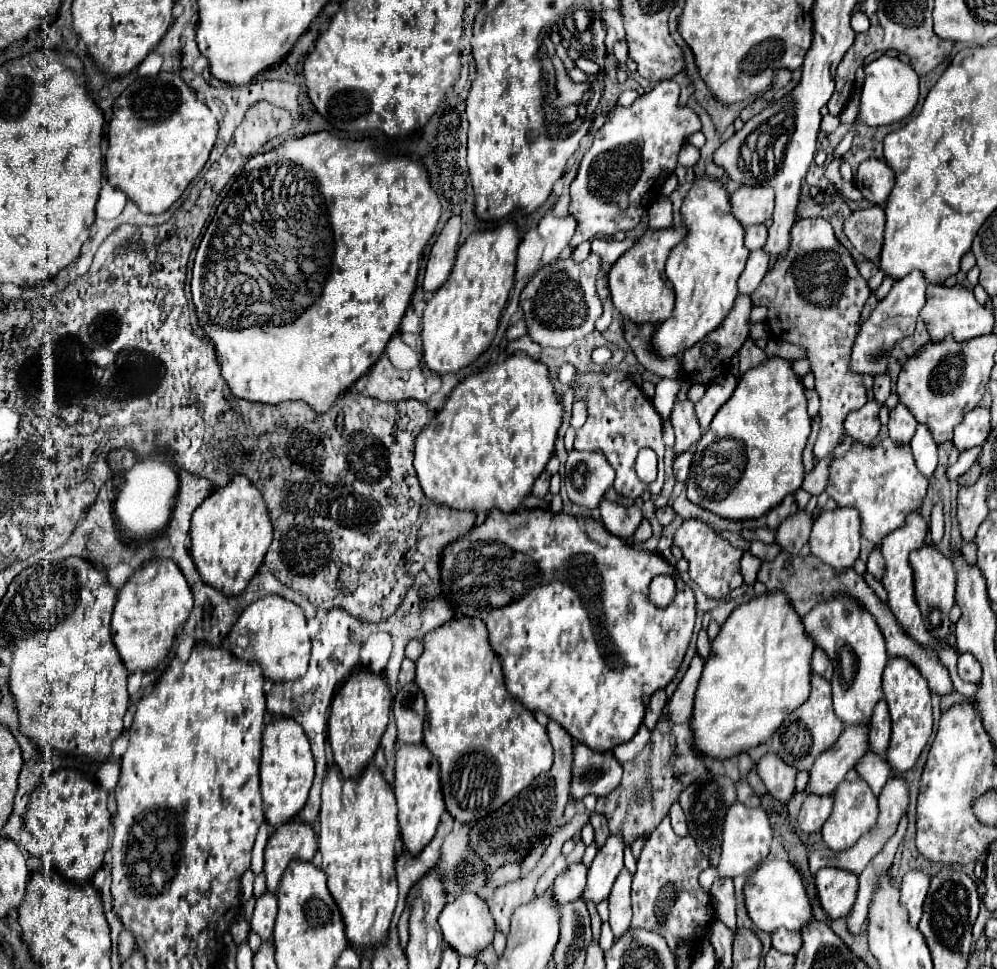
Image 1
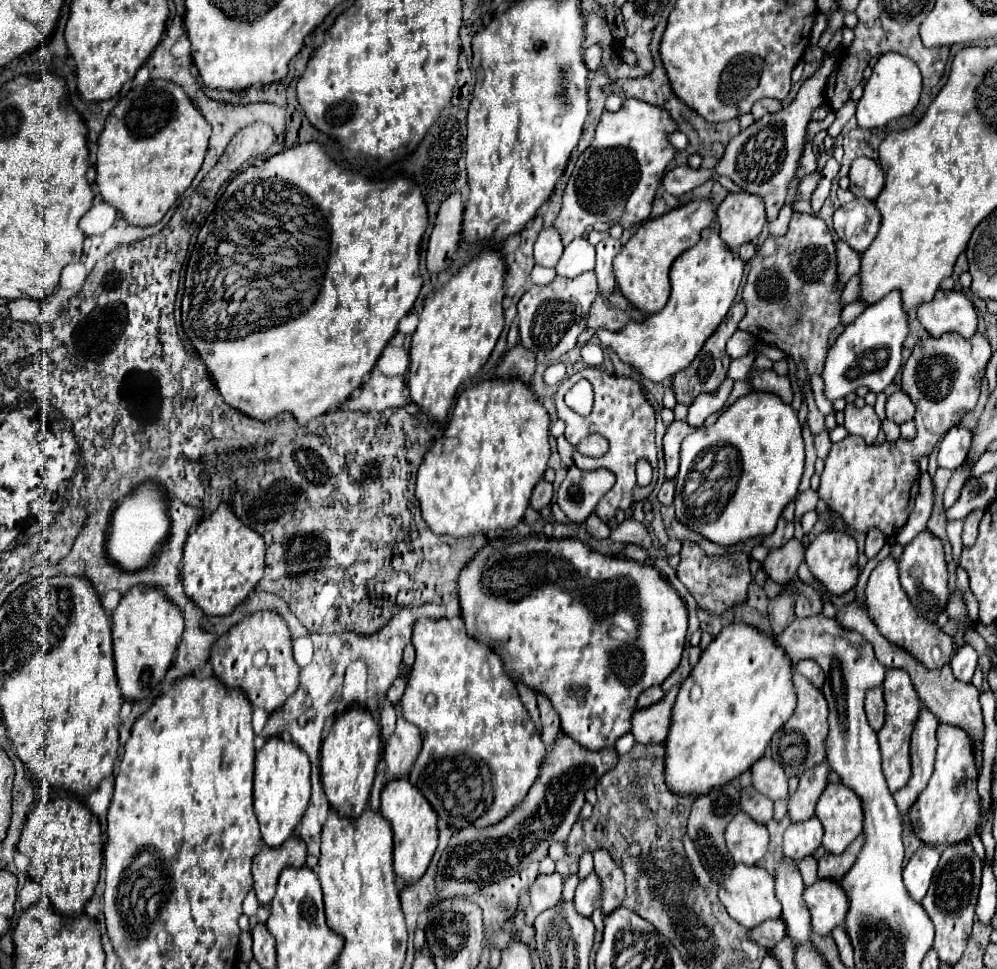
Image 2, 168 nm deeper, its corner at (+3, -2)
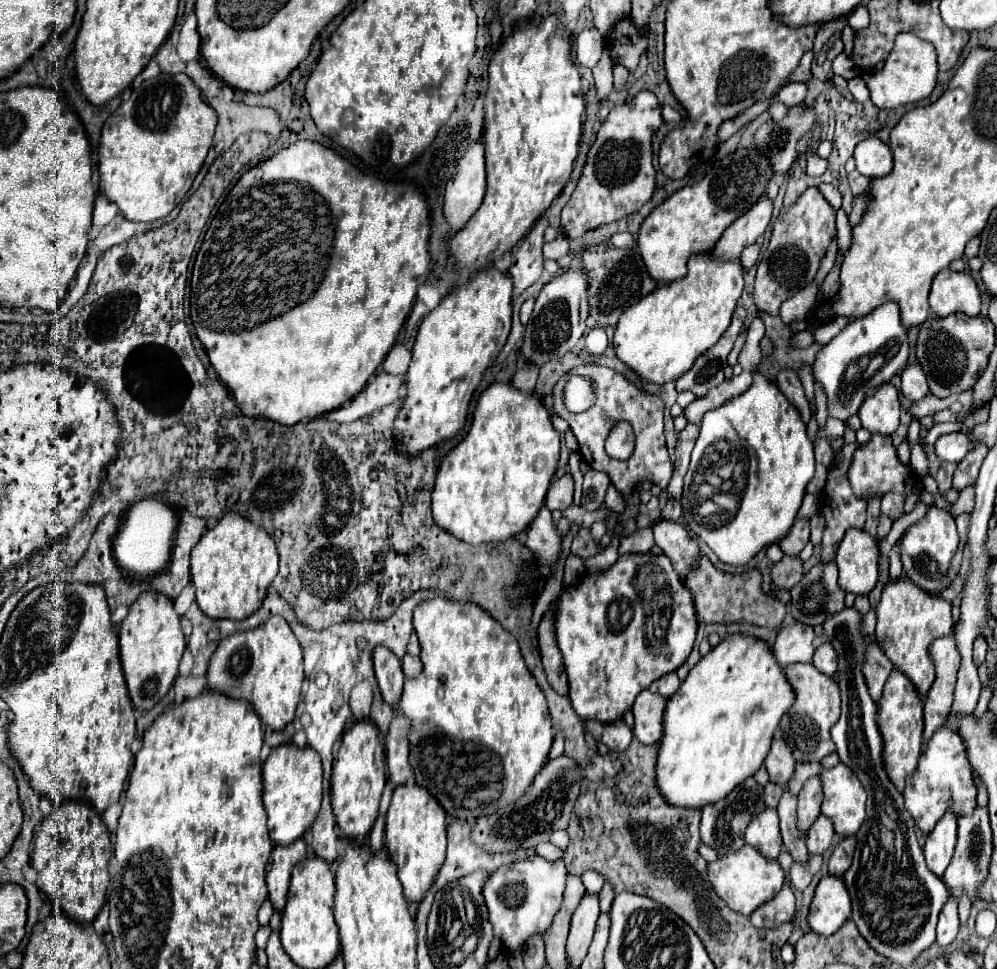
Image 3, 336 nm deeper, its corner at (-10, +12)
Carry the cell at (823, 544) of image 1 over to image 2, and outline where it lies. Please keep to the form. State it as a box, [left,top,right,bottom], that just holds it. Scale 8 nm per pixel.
[806,531,858,595]

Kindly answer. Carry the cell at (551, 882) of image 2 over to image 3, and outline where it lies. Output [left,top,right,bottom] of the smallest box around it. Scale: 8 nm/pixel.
[483,855,569,949]

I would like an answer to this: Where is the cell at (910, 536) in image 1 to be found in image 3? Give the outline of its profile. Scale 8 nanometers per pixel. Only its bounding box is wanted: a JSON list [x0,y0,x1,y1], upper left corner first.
[877,573,951,695]

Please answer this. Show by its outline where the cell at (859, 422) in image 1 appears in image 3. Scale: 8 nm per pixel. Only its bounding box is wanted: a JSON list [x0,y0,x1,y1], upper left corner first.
[859,383,899,435]

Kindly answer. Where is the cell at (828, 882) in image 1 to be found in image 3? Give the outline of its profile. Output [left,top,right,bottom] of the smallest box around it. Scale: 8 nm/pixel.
[809,875,851,935]

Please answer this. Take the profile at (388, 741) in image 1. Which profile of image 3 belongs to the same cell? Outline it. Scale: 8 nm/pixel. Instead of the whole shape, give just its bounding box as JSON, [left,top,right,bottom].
[373,647,405,709]

